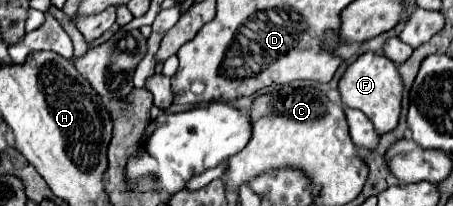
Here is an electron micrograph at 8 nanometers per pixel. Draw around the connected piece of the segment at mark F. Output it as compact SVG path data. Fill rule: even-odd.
M376 53L360 55L346 69L344 77L340 79L338 91L342 95L342 105L362 111L374 123L374 129L378 131L378 135L384 135L384 133L390 133L396 129L400 111L402 111L404 85L402 85L396 65L390 63L390 59L386 59L384 55L376 55Z

